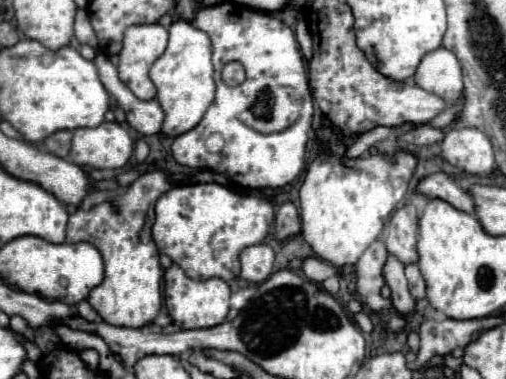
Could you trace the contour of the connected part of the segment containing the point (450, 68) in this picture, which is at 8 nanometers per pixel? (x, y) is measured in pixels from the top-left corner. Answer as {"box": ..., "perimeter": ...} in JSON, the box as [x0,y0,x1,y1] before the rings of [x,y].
{"box":[414,47,464,105],"perimeter":[[[440,47],[428,53],[414,75],[414,83],[428,93],[434,93],[446,101],[446,105],[456,105],[464,95],[462,69],[452,51]]]}

